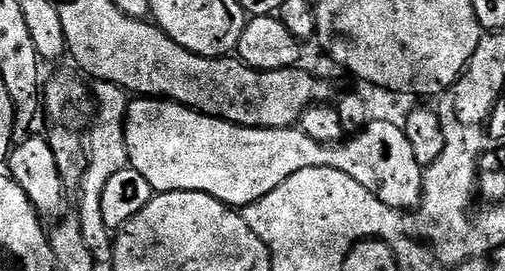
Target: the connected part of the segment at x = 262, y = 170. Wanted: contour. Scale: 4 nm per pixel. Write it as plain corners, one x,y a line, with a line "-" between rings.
138,97
126,109
126,148
130,158
129,167
136,169
136,173
140,173
140,177
144,177
144,181
148,181
157,194
163,195
169,191
208,193
208,197
216,197
216,201
227,203
235,209
252,205
252,201
260,201
260,197
272,193
272,189
279,187
280,181
288,181
288,177
292,177
292,173
300,173
300,169
321,167
348,173
352,181
364,185
368,193
397,211
417,208
422,202
424,169
412,153
412,144
408,142
405,130
386,119
375,118
357,135
343,138
341,143
317,143
305,135
298,125
280,129
241,127
173,103
171,99

